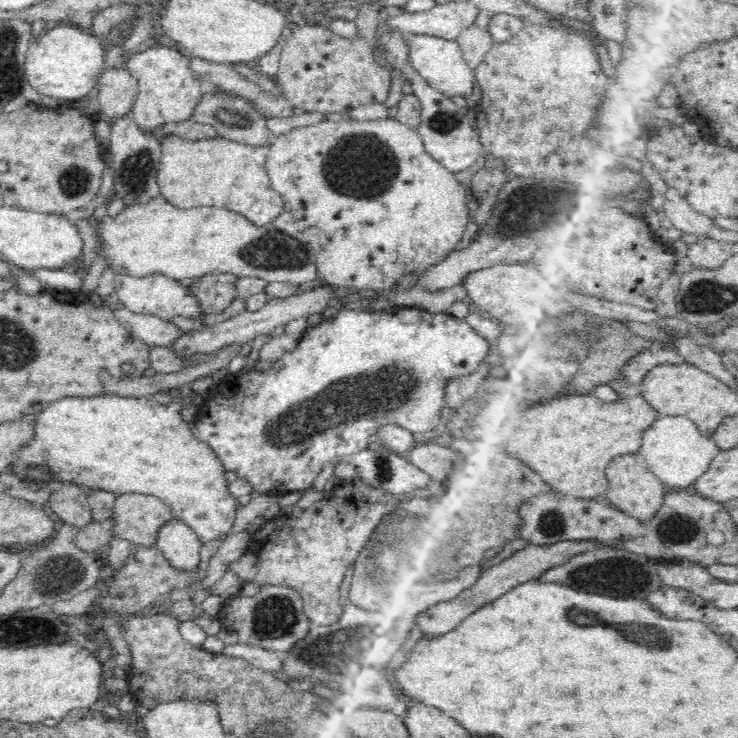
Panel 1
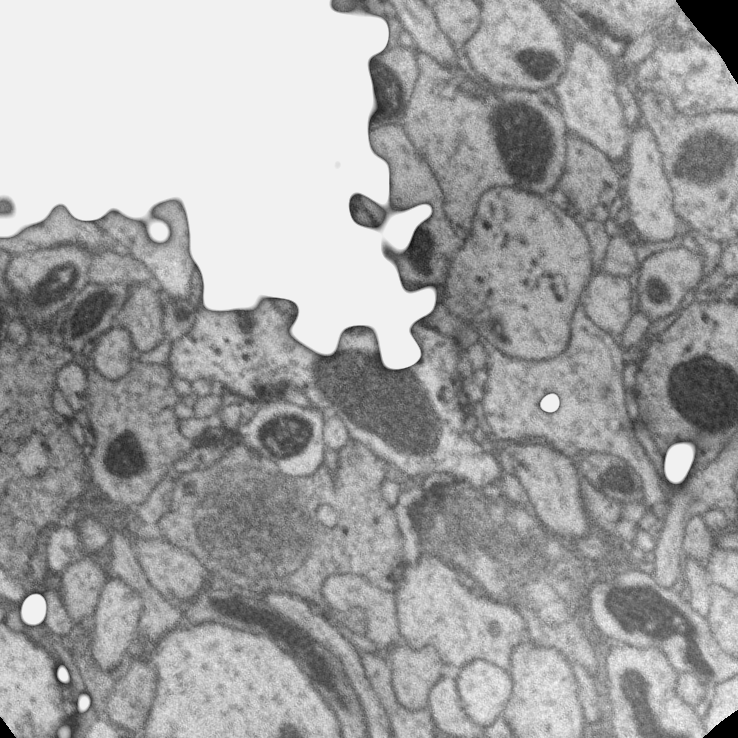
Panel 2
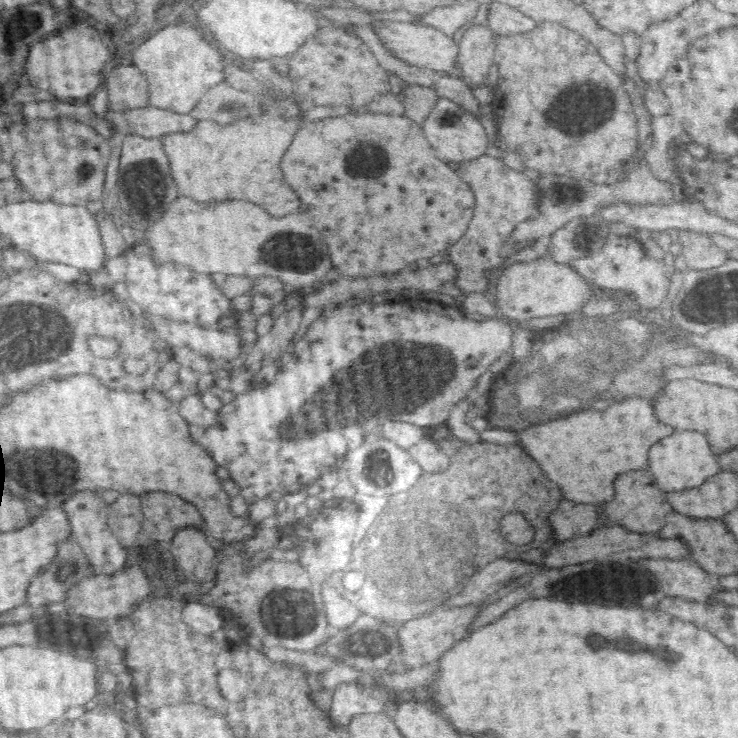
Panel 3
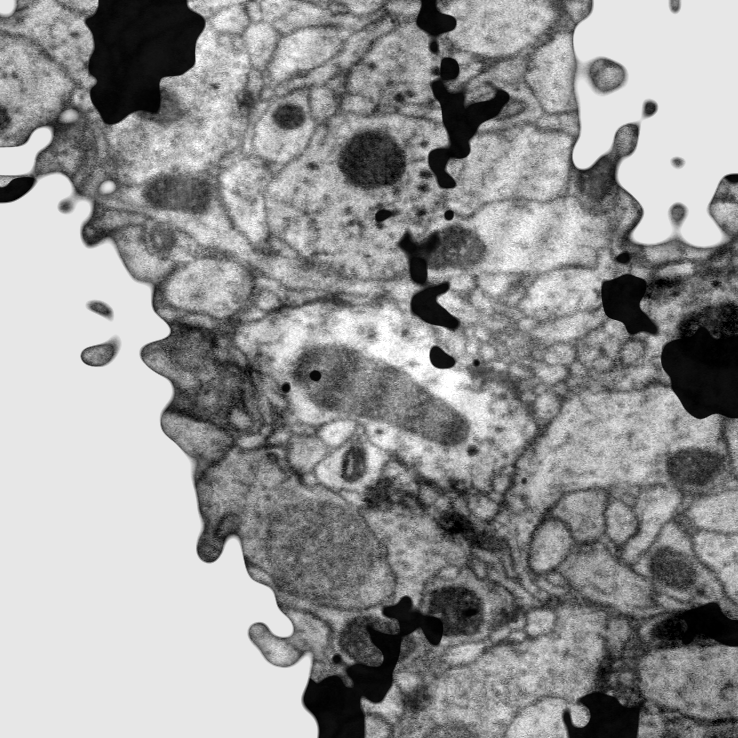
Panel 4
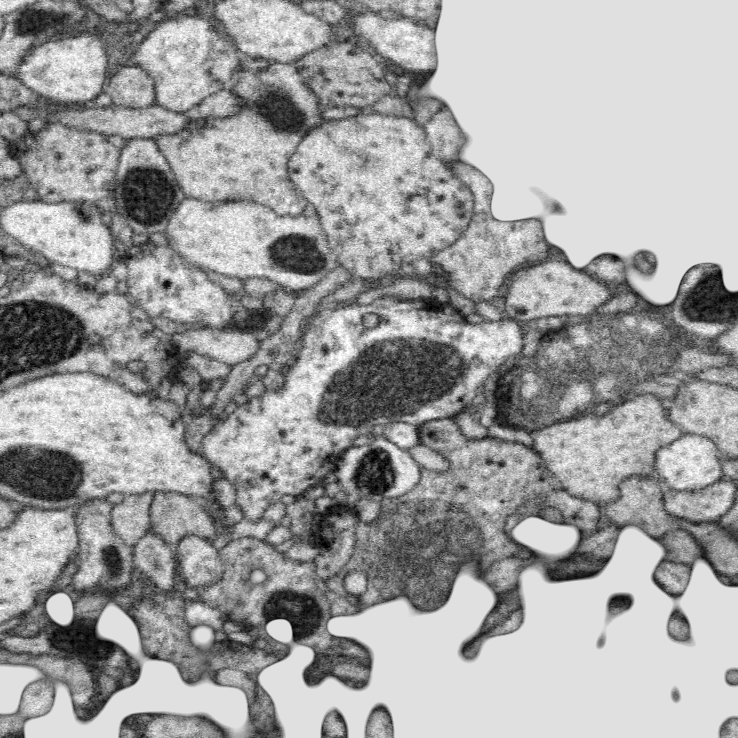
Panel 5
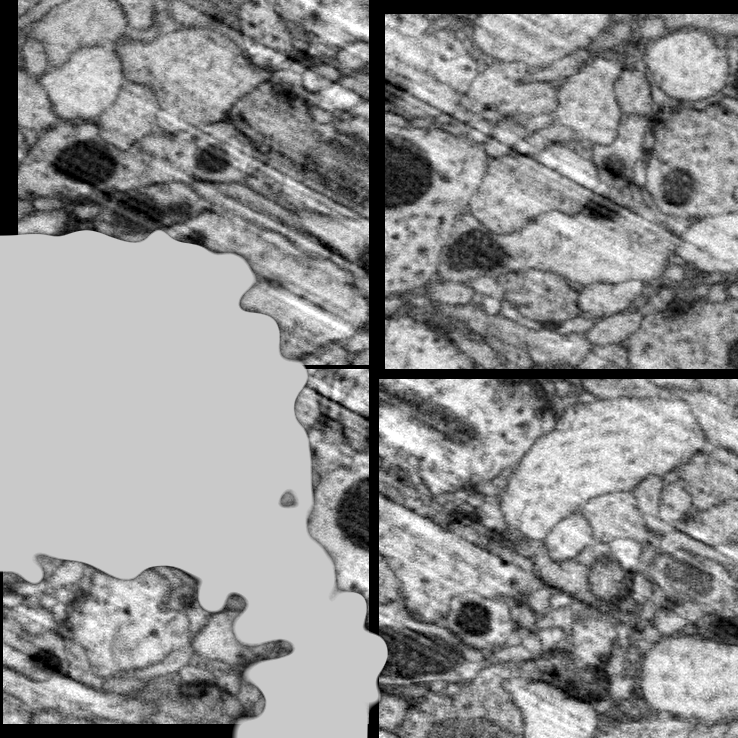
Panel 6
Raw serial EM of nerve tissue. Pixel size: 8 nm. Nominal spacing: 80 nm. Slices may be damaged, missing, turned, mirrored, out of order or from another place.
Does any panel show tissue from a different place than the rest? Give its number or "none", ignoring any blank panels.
none

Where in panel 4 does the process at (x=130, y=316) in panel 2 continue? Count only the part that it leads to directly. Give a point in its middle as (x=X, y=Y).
(x=584, y=510)

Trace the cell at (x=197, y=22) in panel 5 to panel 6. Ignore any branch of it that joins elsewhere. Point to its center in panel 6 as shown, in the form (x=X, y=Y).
(x=588, y=107)

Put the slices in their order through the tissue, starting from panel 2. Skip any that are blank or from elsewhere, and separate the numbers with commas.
2, 5, 3, 4, 1, 6

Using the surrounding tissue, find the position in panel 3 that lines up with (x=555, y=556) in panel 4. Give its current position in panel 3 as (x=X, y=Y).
(x=182, y=556)

